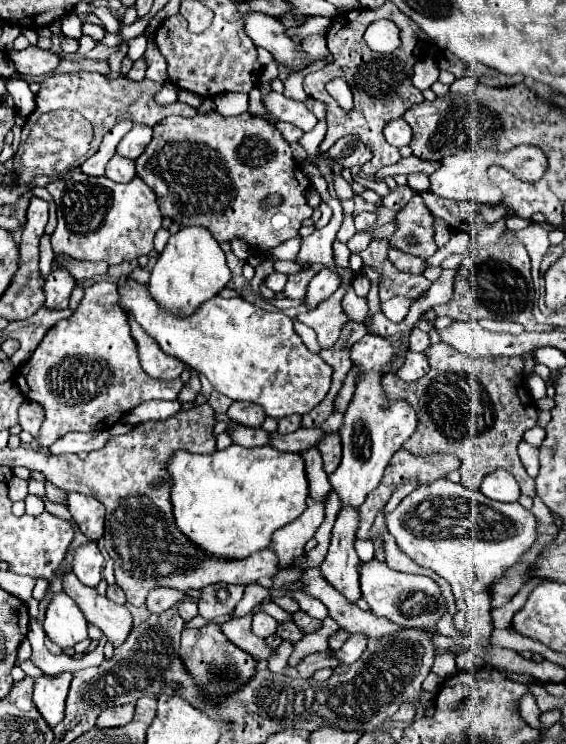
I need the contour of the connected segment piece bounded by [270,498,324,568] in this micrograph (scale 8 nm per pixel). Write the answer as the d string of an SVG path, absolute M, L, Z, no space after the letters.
M308 498L306 510L282 530L274 532L270 542L270 550L274 550L280 568L288 568L304 554L304 546L310 538L314 538L318 526L324 520L324 504Z

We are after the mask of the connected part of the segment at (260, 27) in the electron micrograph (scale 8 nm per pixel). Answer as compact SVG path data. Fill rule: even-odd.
M250 12L244 18L244 32L246 36L256 44L266 48L276 64L286 64L292 72L304 58L302 46L294 44L286 36L286 28L272 16L266 16L262 12Z

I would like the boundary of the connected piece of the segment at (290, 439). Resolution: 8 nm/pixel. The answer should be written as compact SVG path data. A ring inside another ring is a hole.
M300 428L298 432L278 436L278 432L270 434L270 444L280 452L296 452L302 454L302 450L308 450L310 446L316 446L328 432L320 428Z

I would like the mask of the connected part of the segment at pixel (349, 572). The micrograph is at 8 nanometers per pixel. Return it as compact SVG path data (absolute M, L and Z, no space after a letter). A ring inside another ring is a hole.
M344 506L332 530L328 556L320 564L322 576L352 604L356 604L356 600L362 598L360 580L358 580L360 562L354 550L356 528L358 528L358 510Z

